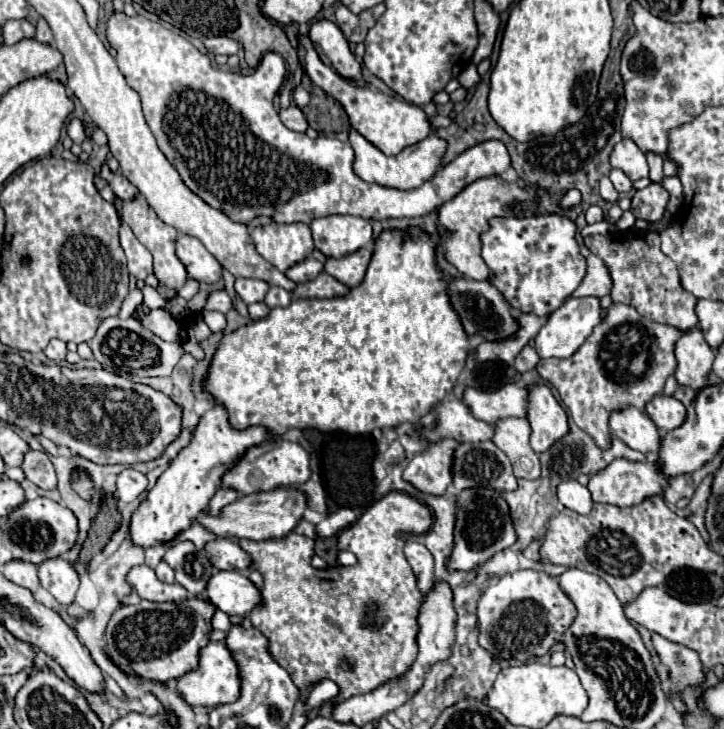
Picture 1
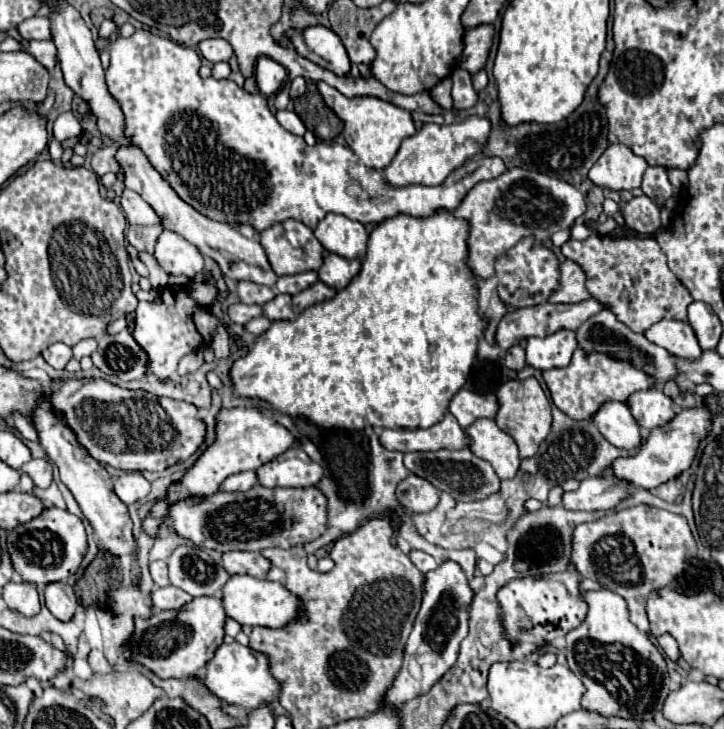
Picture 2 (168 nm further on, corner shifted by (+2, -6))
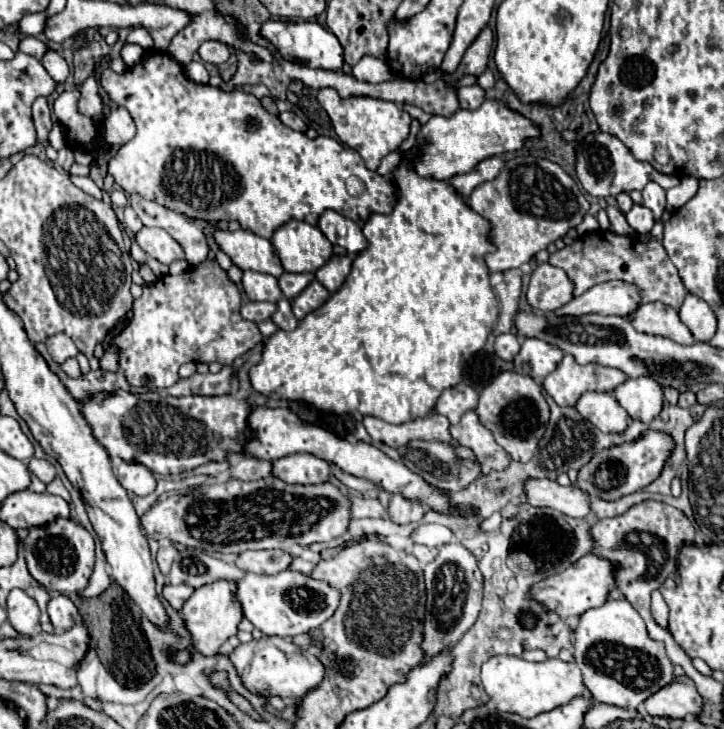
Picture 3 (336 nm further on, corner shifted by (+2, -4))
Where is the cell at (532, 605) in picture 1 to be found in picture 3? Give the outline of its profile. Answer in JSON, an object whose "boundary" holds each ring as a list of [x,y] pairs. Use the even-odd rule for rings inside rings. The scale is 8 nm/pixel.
{"boundary":[[[590,552],[584,558],[576,560],[564,572],[538,582],[530,590],[530,596],[536,598],[536,600],[540,600],[544,606],[548,606],[548,610],[556,612],[560,618],[580,616],[582,612],[586,612],[590,608],[596,608],[598,604],[604,604],[608,600],[608,594],[614,588],[614,576],[612,576],[612,572],[616,568],[618,568],[618,564],[614,564],[612,560],[602,560],[598,554]]]}

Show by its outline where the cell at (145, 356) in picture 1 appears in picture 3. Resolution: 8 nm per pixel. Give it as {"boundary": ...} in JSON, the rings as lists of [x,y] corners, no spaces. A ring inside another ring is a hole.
{"boundary":[[[108,348],[104,352],[104,356],[100,358],[100,368],[102,370],[110,370],[110,372],[116,372],[118,370],[118,354],[114,348]]]}

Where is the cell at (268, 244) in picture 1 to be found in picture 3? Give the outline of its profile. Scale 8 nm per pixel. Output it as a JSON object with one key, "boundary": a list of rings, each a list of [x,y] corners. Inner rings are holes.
{"boundary":[[[290,220],[280,226],[272,244],[286,272],[316,272],[332,256],[332,244],[318,226]]]}

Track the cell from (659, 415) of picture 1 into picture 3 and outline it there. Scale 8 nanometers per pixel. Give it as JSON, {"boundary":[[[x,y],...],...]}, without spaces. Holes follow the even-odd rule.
{"boundary":[[[650,376],[628,378],[624,384],[614,388],[614,398],[630,414],[630,418],[640,422],[650,422],[658,416],[664,404],[662,386]]]}

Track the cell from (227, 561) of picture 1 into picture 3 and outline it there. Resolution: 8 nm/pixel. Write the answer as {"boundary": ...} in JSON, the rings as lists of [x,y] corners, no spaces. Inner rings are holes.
{"boundary":[[[256,550],[242,552],[236,560],[236,566],[246,572],[256,574],[278,574],[292,564],[292,556],[286,550]]]}

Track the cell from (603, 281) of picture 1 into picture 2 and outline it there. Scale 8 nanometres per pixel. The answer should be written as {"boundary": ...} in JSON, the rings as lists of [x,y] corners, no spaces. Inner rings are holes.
{"boundary":[[[564,260],[560,270],[562,270],[562,286],[550,296],[550,302],[574,304],[590,298],[590,292],[586,290],[586,272],[582,270],[582,266],[578,266],[576,262]]]}

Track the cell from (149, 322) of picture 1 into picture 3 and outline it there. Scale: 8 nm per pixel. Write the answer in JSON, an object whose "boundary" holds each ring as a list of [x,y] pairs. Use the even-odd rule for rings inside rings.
{"boundary":[[[204,260],[196,268],[188,268],[178,276],[166,274],[158,278],[154,284],[142,286],[142,296],[134,300],[132,304],[132,320],[126,328],[118,332],[110,340],[114,348],[118,348],[118,366],[126,376],[126,382],[130,386],[146,386],[150,390],[156,388],[168,388],[178,382],[178,368],[188,362],[220,362],[220,364],[232,364],[236,358],[252,350],[254,346],[262,344],[264,338],[258,330],[256,322],[244,320],[240,316],[240,304],[242,296],[238,286],[228,278],[228,272],[222,270],[216,262]]]}

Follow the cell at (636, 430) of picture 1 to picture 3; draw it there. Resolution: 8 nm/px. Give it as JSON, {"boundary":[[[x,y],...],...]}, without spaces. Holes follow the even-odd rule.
{"boundary":[[[584,392],[576,410],[602,432],[624,432],[628,426],[628,412],[606,392]]]}

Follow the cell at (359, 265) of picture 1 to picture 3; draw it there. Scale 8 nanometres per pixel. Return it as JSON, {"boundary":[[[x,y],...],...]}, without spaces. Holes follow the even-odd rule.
{"boundary":[[[334,256],[328,264],[318,268],[314,276],[328,292],[336,292],[342,286],[344,278],[348,276],[350,266],[352,266],[352,260],[348,256]]]}

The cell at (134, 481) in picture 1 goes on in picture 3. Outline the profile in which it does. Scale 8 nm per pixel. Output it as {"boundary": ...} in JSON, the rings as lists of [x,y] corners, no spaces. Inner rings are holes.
{"boundary":[[[122,462],[118,466],[118,482],[132,496],[146,496],[152,494],[156,488],[156,478],[152,470],[138,462]]]}

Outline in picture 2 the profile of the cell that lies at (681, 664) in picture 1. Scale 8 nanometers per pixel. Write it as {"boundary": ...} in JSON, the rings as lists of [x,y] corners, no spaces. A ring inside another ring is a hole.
{"boundary":[[[664,634],[664,636],[656,638],[656,640],[658,640],[658,644],[660,644],[660,648],[662,648],[664,656],[666,656],[668,660],[672,660],[672,662],[678,662],[678,658],[680,658],[678,642],[676,642],[676,640],[674,640],[670,634]]]}

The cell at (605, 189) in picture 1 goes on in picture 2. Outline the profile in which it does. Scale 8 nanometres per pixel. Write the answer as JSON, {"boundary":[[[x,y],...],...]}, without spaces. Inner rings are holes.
{"boundary":[[[606,198],[602,206],[604,206],[604,214],[606,214],[606,216],[614,216],[614,218],[616,218],[616,222],[618,222],[618,226],[620,226],[620,224],[624,224],[624,220],[622,220],[622,216],[620,216],[620,206],[618,206],[614,200]]]}

